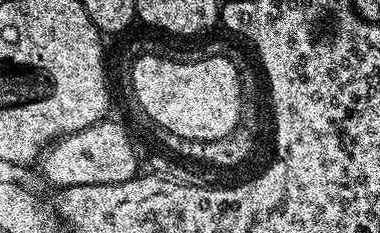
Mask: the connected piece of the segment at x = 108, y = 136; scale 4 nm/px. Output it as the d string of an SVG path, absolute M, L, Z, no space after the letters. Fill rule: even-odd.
M104 119L48 145L37 165L44 179L54 187L73 187L89 183L125 183L136 176L141 169L141 157L135 154L135 145L126 127L111 120Z

